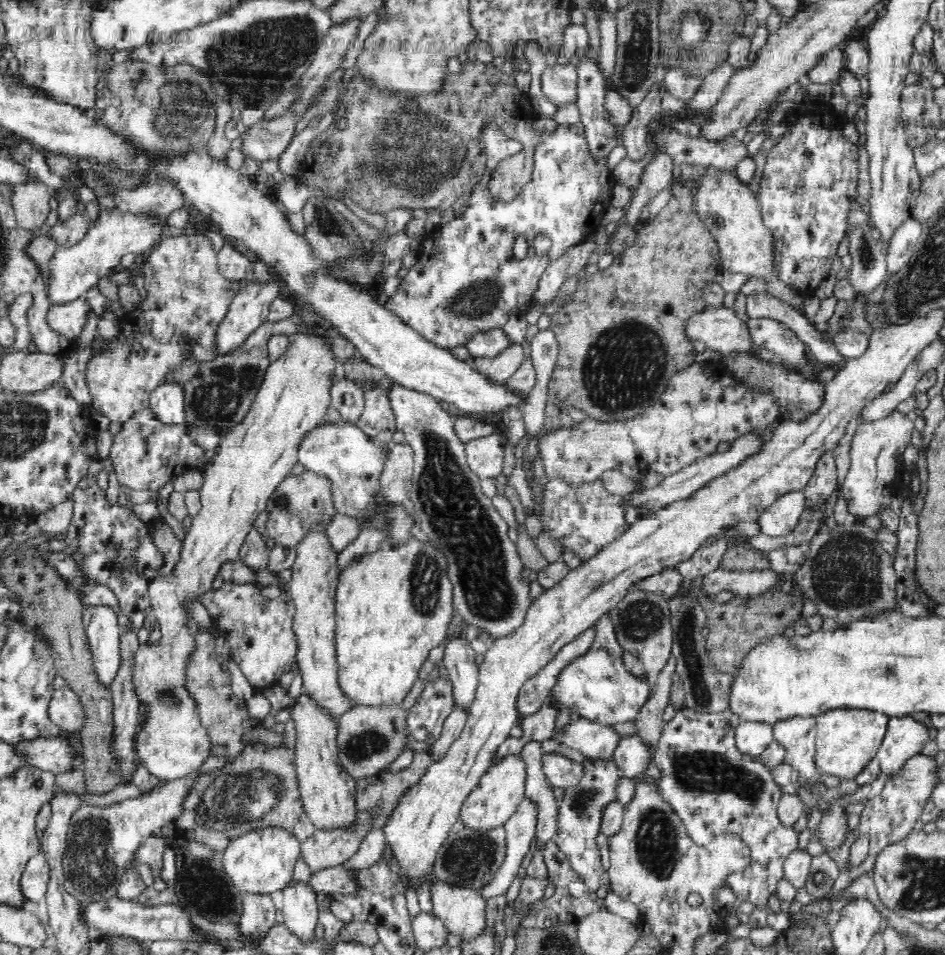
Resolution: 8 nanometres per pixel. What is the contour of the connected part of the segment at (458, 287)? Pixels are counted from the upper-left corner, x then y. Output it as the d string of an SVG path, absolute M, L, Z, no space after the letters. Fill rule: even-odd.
M481 124L482 140L485 144L486 172L474 186L467 208L461 217L453 218L440 226L440 232L432 240L424 239L418 250L418 261L400 280L396 292L383 305L402 322L418 331L426 340L438 347L452 351L465 346L478 332L501 328L512 315L521 316L536 305L534 294L547 264L558 258L572 245L589 239L601 230L602 217L611 206L612 188L615 185L606 160L594 161L588 153L583 124L558 125L554 132L544 134L544 140L537 146L532 180L523 186L521 193L509 201L496 200L489 190L489 182L498 162L505 157L519 154L525 148L519 141L508 137L496 124ZM518 236L524 236L529 248L526 256L517 260L512 247ZM536 236L548 236L552 244L547 254L536 255L533 240Z

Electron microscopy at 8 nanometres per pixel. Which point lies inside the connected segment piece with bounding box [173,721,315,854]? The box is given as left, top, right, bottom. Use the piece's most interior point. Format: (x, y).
(259, 789)

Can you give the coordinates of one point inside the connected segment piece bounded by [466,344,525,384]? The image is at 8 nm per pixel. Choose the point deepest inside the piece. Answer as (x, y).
(500, 369)

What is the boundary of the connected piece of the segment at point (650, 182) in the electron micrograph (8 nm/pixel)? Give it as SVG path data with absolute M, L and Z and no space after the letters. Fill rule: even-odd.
M668 152L656 153L655 158L644 168L640 178L640 186L634 194L632 204L625 209L623 223L635 227L640 221L640 214L648 202L650 202L661 190L668 187L674 179L676 164Z

